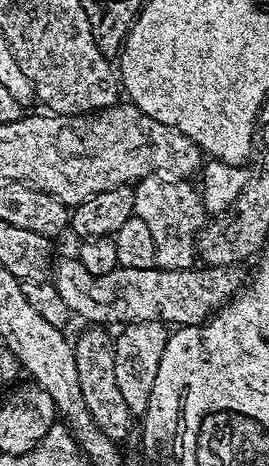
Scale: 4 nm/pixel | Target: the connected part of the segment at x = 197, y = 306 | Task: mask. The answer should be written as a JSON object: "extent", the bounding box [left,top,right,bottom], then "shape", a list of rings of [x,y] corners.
{"extent":[51,256,247,327],"shape":[[[73,256],[52,263],[51,281],[70,313],[87,320],[86,323],[112,326],[121,322],[120,325],[126,326],[132,322],[162,321],[182,327],[199,326],[232,302],[247,278],[241,270],[244,269],[237,266],[202,265],[192,270],[162,270],[157,266],[123,268],[118,265],[111,272],[94,278],[83,268],[80,257]]]}

